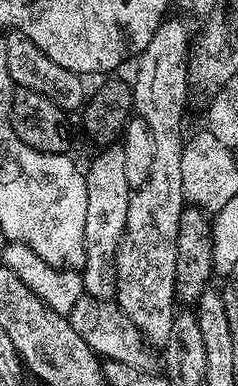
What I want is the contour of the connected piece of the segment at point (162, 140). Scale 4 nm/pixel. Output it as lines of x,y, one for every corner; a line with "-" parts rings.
169,17
160,23
154,32
150,44
138,56
136,66
136,82
131,83
132,109
135,117
150,128
150,136
154,136
154,160
150,163
150,176
146,176
146,184
135,187
130,200
130,208
126,212
126,232
120,241
120,251
116,257
116,297
117,306
134,320
138,332
142,332
145,342
160,348
166,340
170,340
170,328
174,328
174,320
178,313
176,300
176,241
178,240
178,224
185,208
182,192
182,152
186,141
184,134
184,109
188,106
188,56
190,38
188,30
178,19

